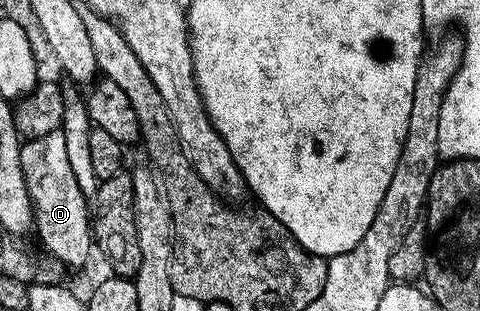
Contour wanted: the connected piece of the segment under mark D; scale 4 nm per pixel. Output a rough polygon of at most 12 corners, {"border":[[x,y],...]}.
{"border":[[62,131],[19,152],[34,234],[66,268],[93,244]]}

